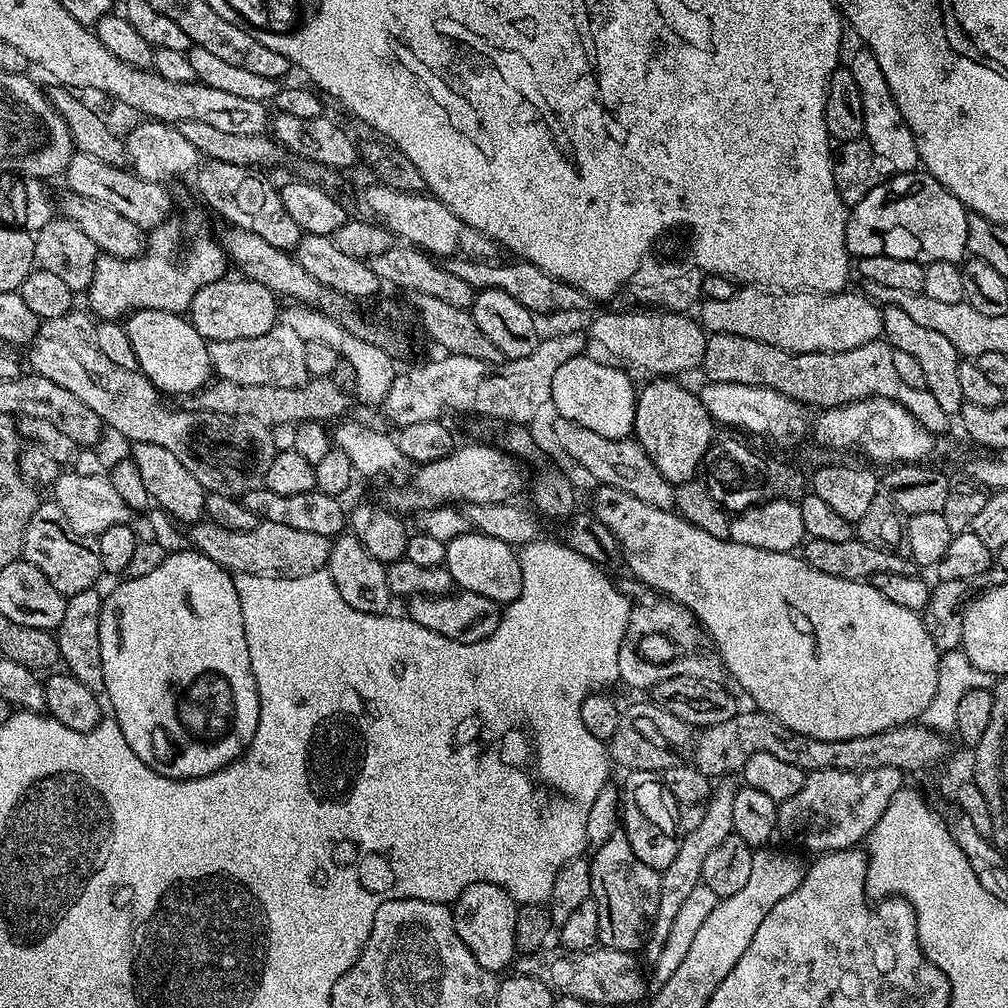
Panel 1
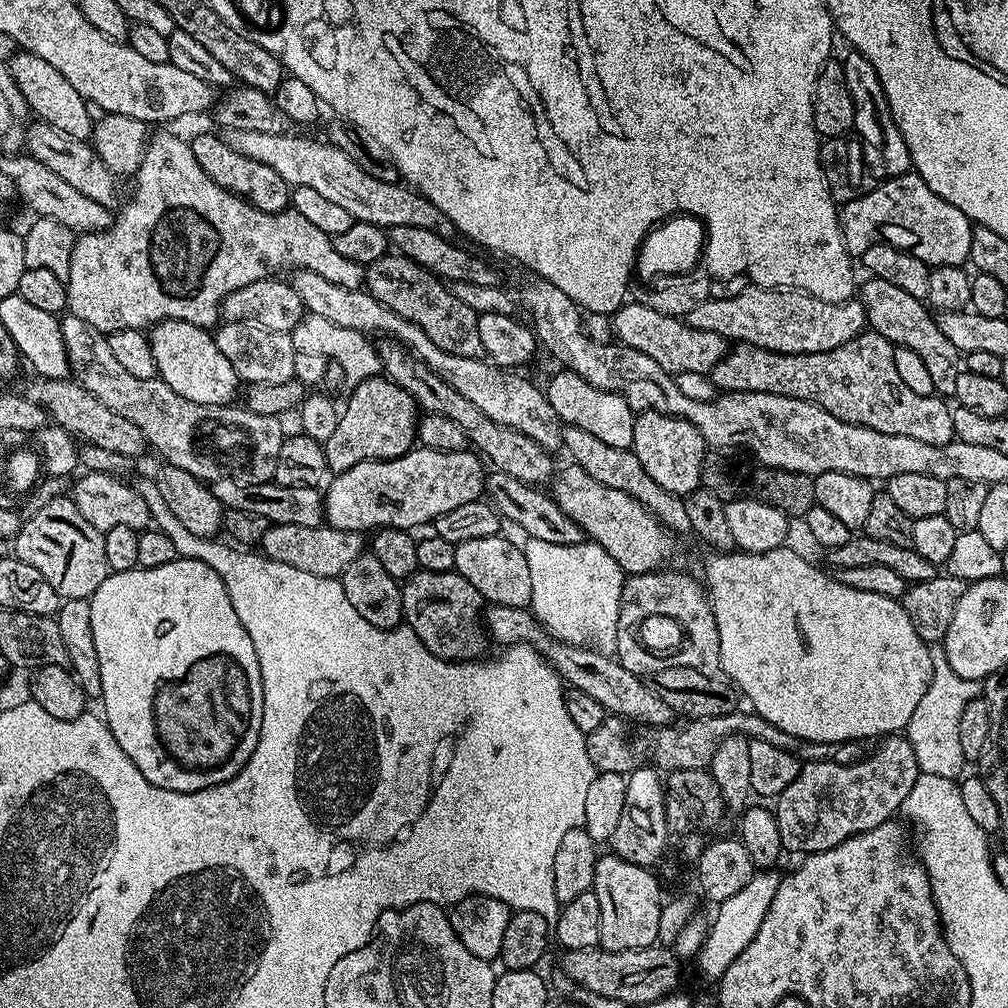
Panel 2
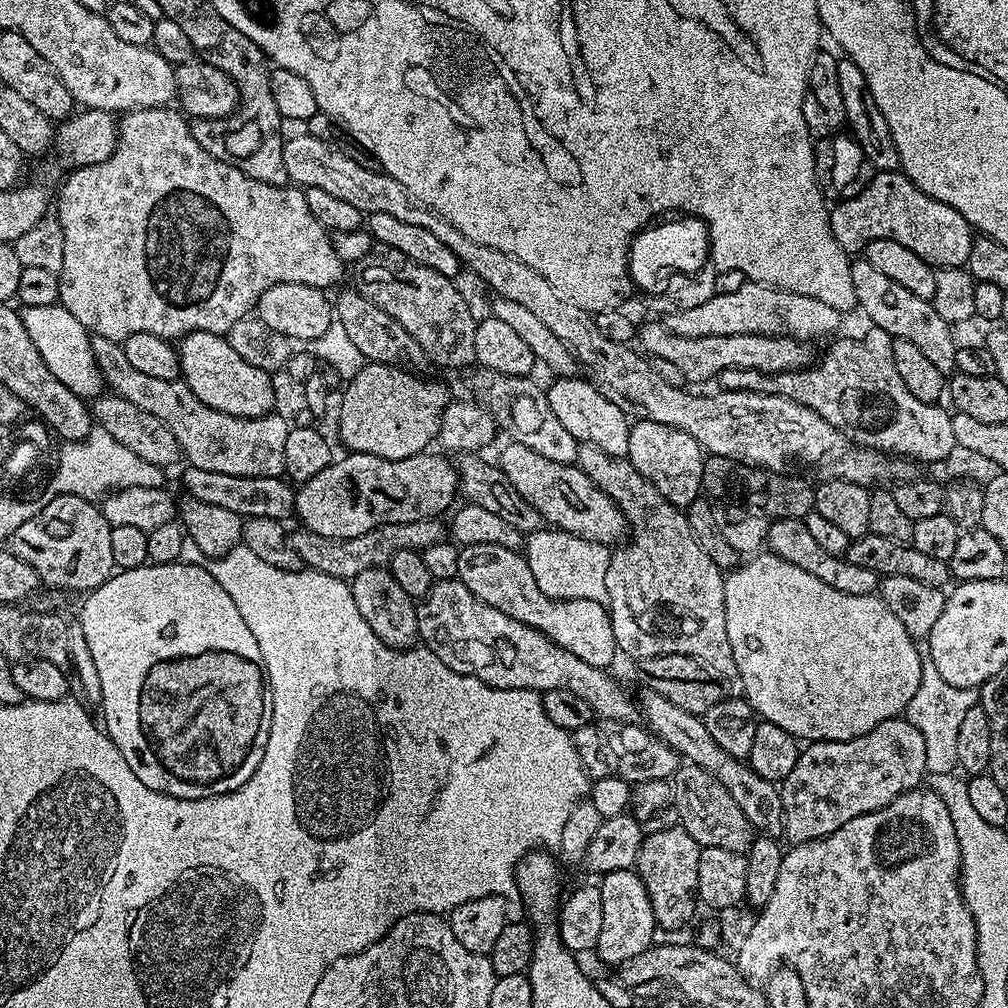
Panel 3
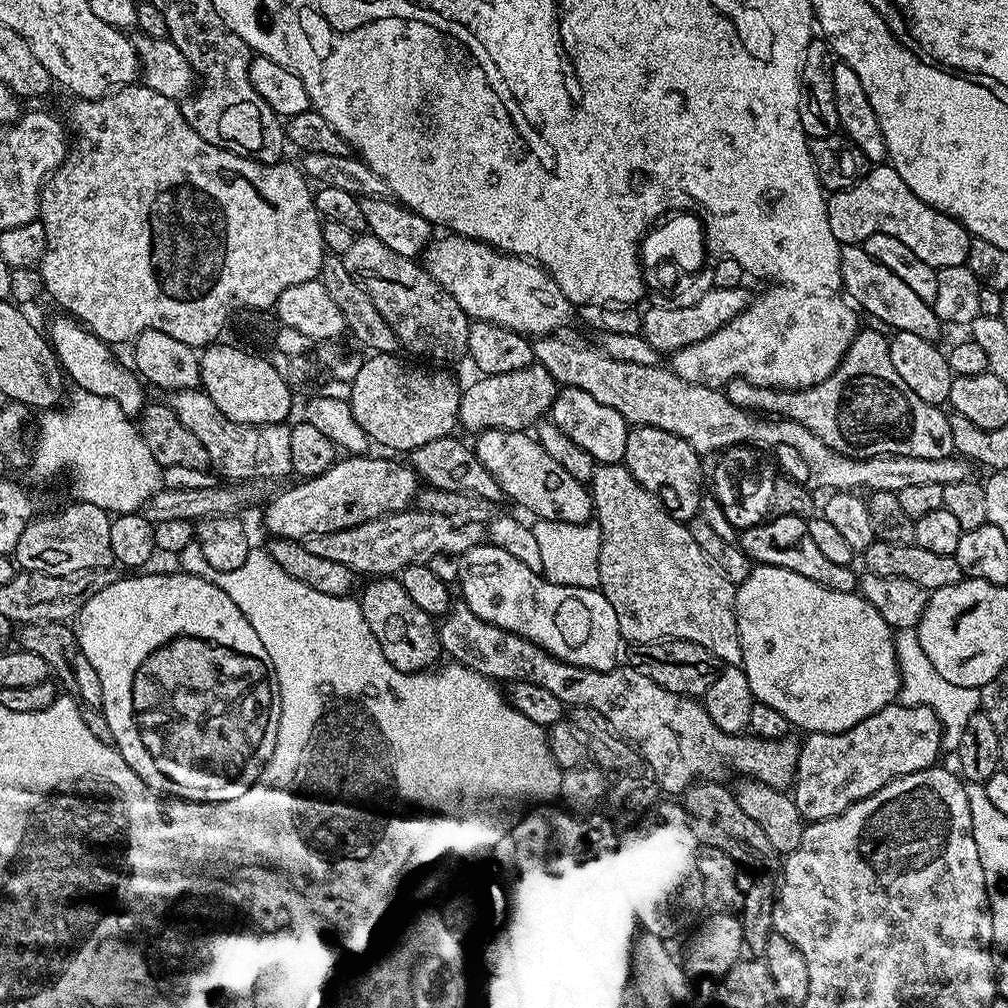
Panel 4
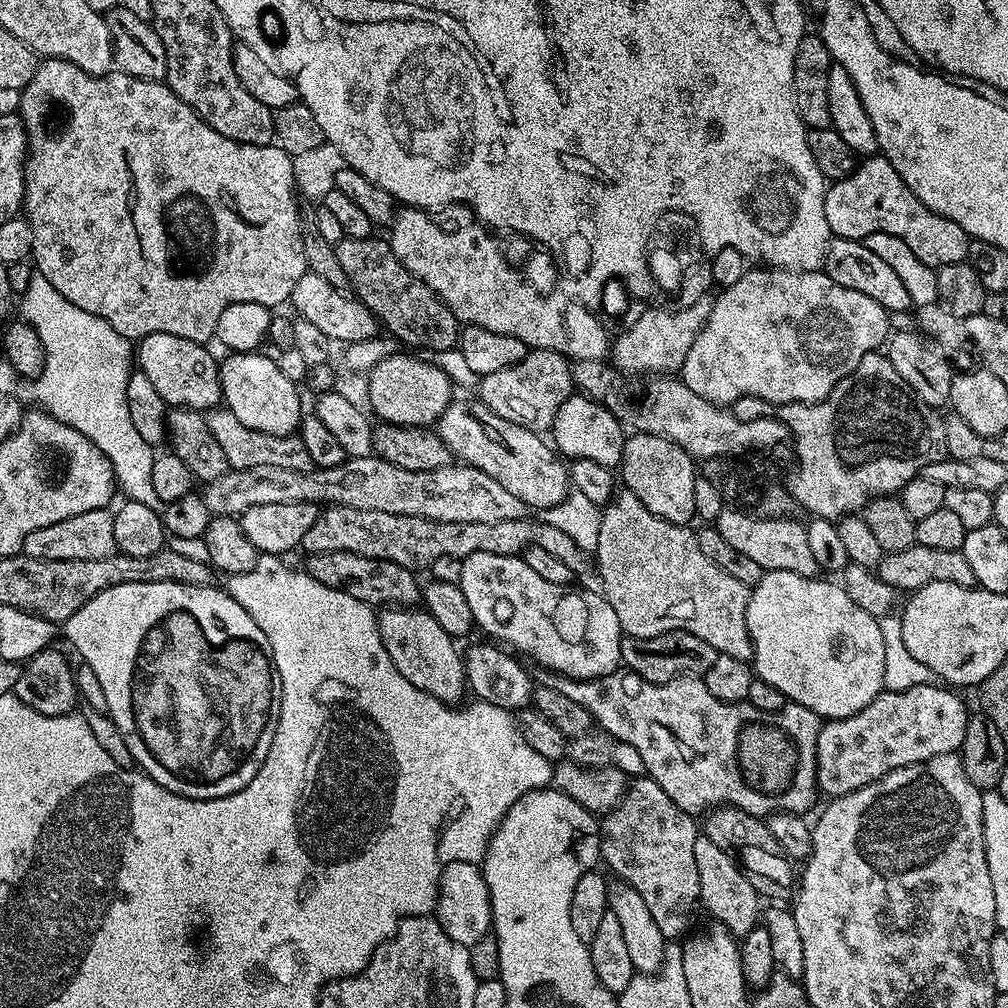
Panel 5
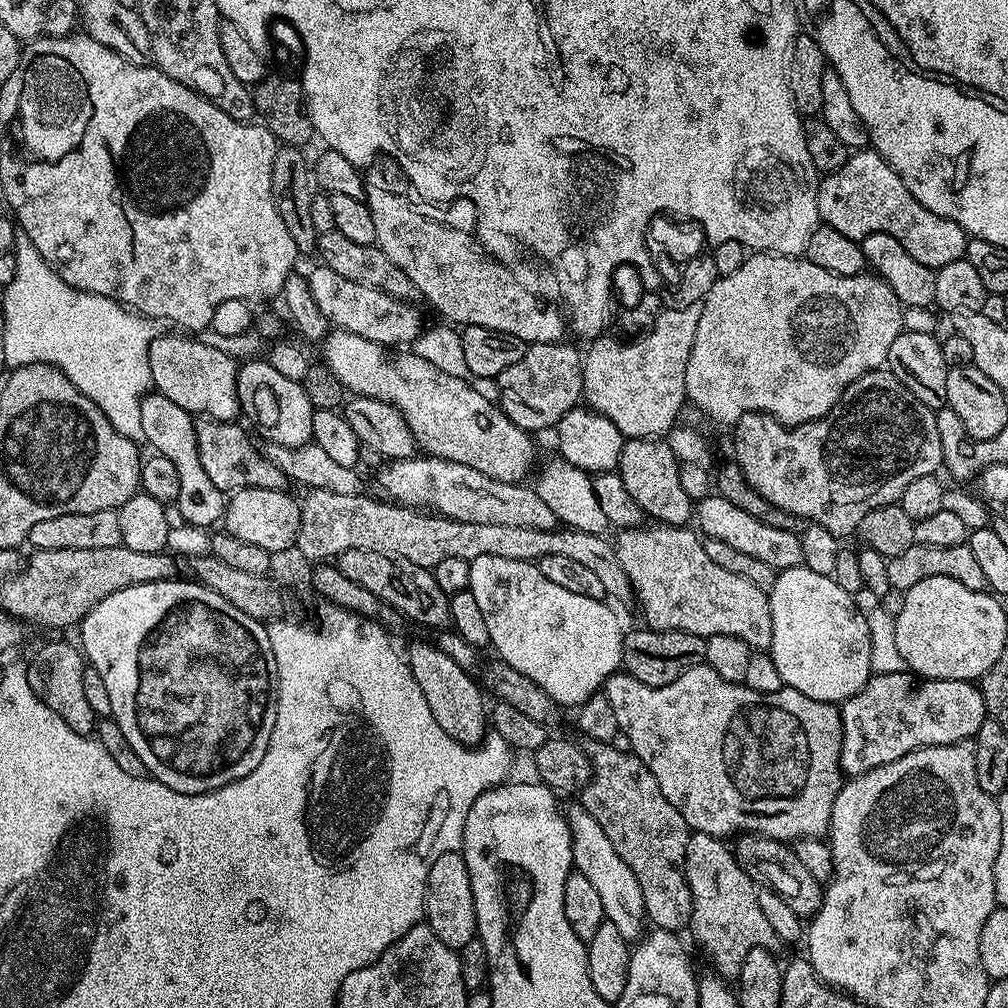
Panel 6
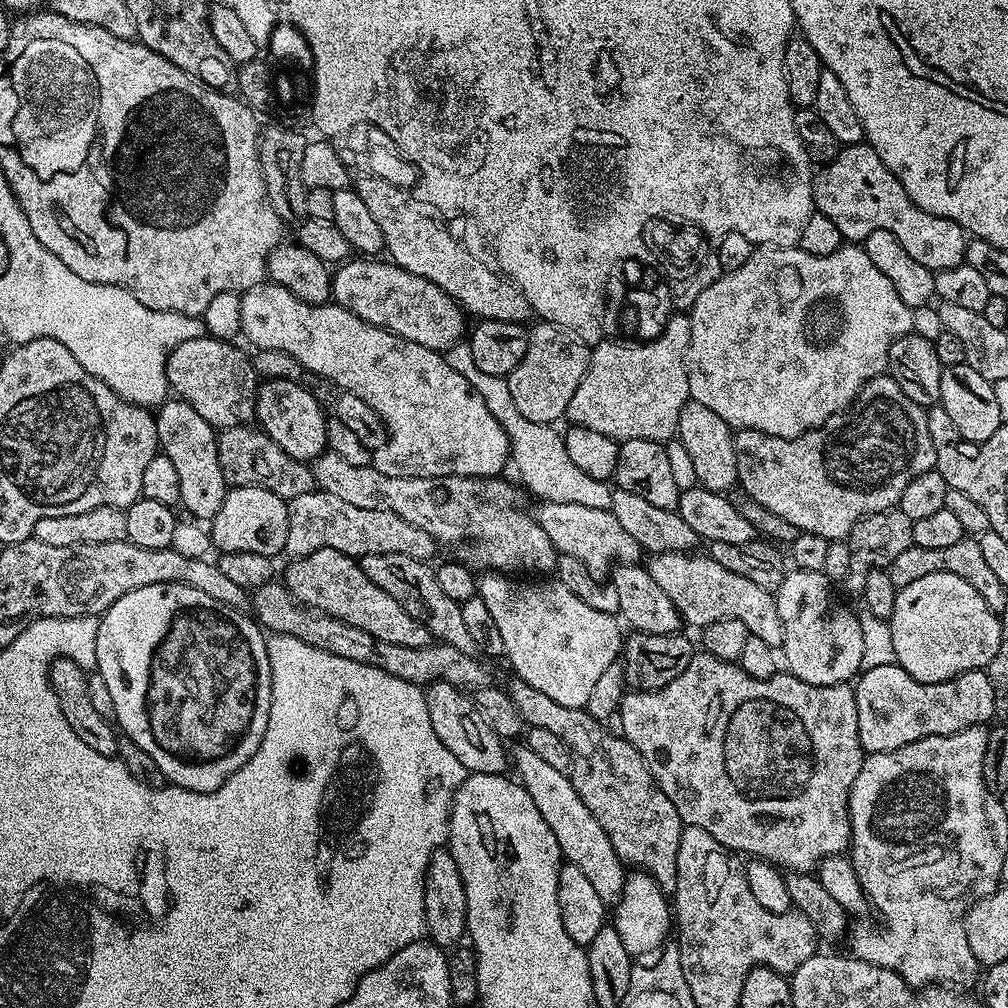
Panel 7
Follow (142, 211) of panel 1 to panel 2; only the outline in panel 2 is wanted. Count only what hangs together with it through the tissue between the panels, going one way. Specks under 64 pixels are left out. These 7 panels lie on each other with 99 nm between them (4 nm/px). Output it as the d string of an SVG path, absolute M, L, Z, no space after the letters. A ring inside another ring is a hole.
M32 122L28 126L26 137L27 155L34 157L42 166L47 166L49 170L54 170L58 178L63 178L65 182L70 182L74 190L82 190L86 198L94 198L94 202L102 202L102 206L115 209L116 204L116 183L118 177L98 158L96 149L91 143L70 138L70 134L62 134L62 130L54 130L54 126L43 122Z

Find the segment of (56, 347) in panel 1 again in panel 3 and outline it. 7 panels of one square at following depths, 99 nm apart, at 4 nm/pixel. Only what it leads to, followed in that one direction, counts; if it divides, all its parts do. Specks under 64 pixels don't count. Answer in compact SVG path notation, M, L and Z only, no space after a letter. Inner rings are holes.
M92 336L92 349L103 383L107 387L109 384L115 395L134 402L134 406L146 410L146 414L154 414L154 418L168 427L170 434L174 434L183 459L188 460L191 467L218 470L218 474L235 476L284 476L289 421L284 421L277 414L242 418L214 410L198 399L183 379L150 378L150 374L134 370L123 347L115 340Z

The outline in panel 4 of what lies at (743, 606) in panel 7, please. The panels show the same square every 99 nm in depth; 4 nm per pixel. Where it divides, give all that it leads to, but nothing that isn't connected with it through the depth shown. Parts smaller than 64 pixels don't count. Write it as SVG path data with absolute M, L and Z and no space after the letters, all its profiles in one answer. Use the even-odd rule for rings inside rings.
M624 463L597 464L590 481L592 506L600 529L599 591L614 606L618 614L620 635L634 644L649 644L671 638L689 640L706 646L710 654L720 659L721 665L742 665L742 642L736 621L737 585L729 582L702 554L698 542L690 538L687 523L675 520L650 490L646 490L630 474Z

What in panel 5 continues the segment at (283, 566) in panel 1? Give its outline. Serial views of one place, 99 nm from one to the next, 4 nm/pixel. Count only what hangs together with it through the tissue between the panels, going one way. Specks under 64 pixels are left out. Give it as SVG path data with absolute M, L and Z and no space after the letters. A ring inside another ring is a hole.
M333 504L325 507L317 515L314 526L306 530L302 548L305 553L353 552L366 558L378 558L398 562L413 570L431 569L432 564L443 556L453 556L459 560L470 554L502 554L503 556L520 556L531 544L542 546L554 558L562 558L570 566L573 574L580 574L590 568L589 553L584 552L556 526L544 523L543 519L525 518L510 522L454 522L447 524L441 520L431 520L421 516L406 514L386 514L382 510L358 510L350 506Z

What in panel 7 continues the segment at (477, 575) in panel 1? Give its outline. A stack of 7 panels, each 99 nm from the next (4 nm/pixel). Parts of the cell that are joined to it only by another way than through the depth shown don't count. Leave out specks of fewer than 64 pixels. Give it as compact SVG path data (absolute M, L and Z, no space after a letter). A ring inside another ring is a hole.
M494 571L481 575L478 580L478 595L482 602L486 602L498 630L502 630L504 656L512 663L515 675L534 686L534 690L542 690L542 694L554 698L554 702L562 706L587 709L590 693L598 683L598 677L605 672L606 666L617 663L621 655L621 621L613 613L586 606L578 594L570 594L570 590L566 590L562 583L527 584L524 580L527 579Z

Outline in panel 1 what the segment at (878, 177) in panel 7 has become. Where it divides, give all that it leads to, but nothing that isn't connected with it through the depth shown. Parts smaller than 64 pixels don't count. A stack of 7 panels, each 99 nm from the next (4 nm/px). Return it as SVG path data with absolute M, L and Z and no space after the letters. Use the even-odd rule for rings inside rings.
M917 170L915 172L898 172L889 175L889 180L881 179L872 187L870 194L862 198L862 202L851 205L846 226L846 246L849 257L889 256L890 258L906 258L925 265L930 262L954 262L960 264L965 259L966 226L969 211L942 182L938 182L930 173Z

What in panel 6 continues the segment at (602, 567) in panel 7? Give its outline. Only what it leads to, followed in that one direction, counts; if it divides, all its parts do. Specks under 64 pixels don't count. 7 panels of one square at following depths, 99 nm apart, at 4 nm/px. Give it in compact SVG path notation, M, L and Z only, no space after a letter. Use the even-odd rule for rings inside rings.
M417 454L410 460L394 460L383 466L385 468L380 472L380 488L385 493L381 493L389 501L397 504L415 506L420 510L432 509L439 515L458 522L490 522L502 526L526 526L547 532L553 531L557 527L558 521L550 510L550 506L546 506L546 502L542 502L542 498L537 494L535 487L528 485L527 488L527 483L507 484L506 482L498 482L470 466L462 466L462 462L439 460L438 457L427 454Z

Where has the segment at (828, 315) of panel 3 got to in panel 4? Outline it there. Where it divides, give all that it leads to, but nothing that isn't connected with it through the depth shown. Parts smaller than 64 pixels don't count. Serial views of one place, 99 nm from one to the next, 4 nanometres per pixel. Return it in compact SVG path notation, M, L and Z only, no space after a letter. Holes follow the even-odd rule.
M744 286L730 290L712 288L710 294L704 295L699 302L694 302L694 306L644 308L642 335L646 338L646 342L650 342L650 346L654 346L654 350L662 354L671 354L694 342L702 342L702 338L722 330L722 326L729 324L743 308L748 307L750 295L748 296L746 289Z

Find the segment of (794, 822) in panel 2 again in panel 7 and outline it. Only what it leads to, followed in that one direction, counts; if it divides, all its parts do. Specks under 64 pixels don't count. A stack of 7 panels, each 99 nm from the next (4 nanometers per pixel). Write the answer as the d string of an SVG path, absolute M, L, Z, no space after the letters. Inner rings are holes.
M893 662L861 671L854 691L858 706L858 738L865 753L889 752L922 738L958 734L958 730L987 725L987 720L996 716L994 686L990 686L990 678L984 670L963 672L949 680L923 684L910 678L900 664Z

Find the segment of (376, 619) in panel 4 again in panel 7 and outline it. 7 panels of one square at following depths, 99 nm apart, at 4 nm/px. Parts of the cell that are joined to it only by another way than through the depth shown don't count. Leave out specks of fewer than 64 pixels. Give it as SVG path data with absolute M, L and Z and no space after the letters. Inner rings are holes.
M435 680L424 688L426 710L430 714L430 726L434 726L434 734L442 741L442 746L462 762L469 772L501 775L504 769L505 741L492 729L490 722L482 718L475 699L465 689L455 688L450 682Z

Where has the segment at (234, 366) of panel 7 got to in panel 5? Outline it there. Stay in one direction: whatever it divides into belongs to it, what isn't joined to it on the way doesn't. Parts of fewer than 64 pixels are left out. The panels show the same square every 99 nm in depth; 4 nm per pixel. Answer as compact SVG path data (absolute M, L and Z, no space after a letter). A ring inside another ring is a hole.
M152 332L139 341L138 368L139 371L146 374L146 378L150 378L150 386L154 390L158 390L158 394L164 399L165 405L211 410L221 403L224 391L220 385L220 365L217 357L212 357L207 352L208 350L205 345L190 342L190 338L178 338L178 334Z

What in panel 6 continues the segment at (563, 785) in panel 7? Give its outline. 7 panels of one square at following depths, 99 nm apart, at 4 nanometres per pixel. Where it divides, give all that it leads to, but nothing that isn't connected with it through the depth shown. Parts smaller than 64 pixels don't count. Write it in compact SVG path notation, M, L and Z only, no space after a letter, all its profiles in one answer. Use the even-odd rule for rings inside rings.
M577 806L567 809L566 815L572 835L572 862L575 871L581 872L594 885L595 892L601 896L605 921L618 926L618 934L622 934L622 938L629 942L635 941L645 931L646 913L642 886L638 886L634 870L630 870L626 862L622 862L618 850L614 850L614 842L606 838L602 826L588 813L587 808Z

